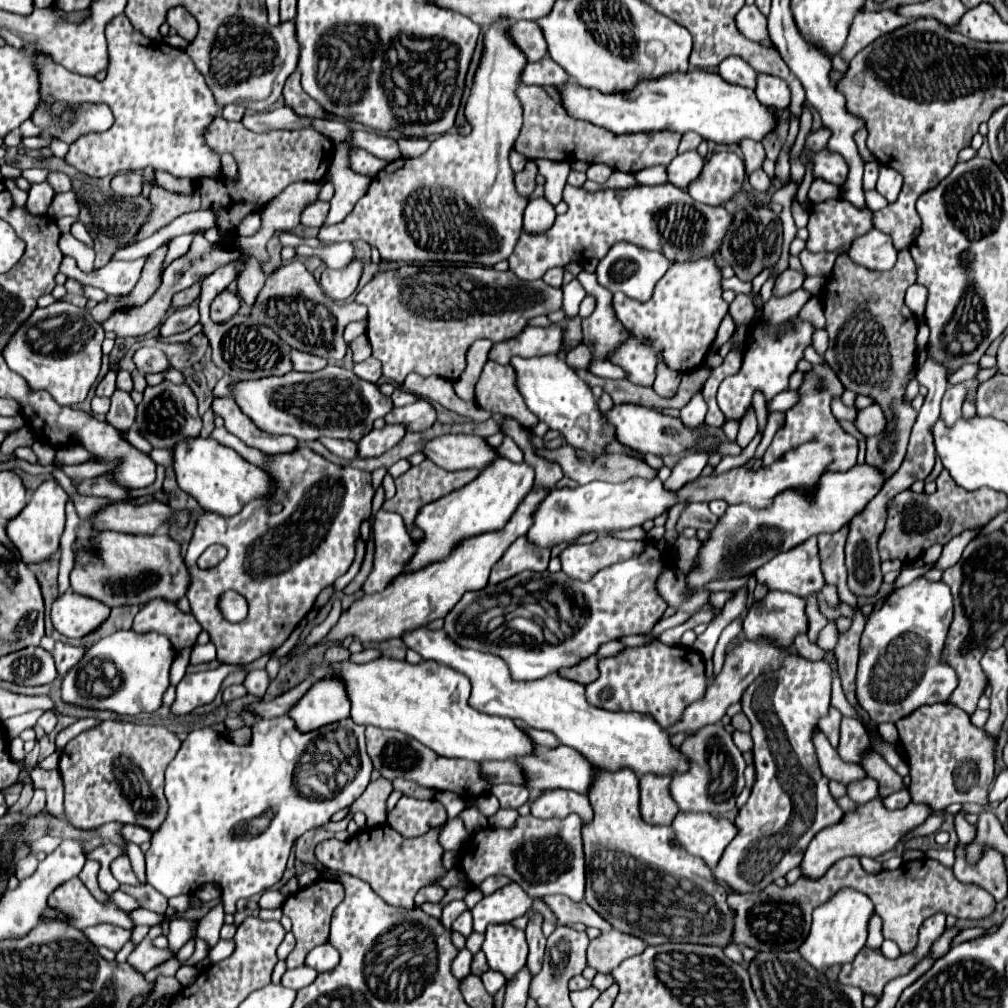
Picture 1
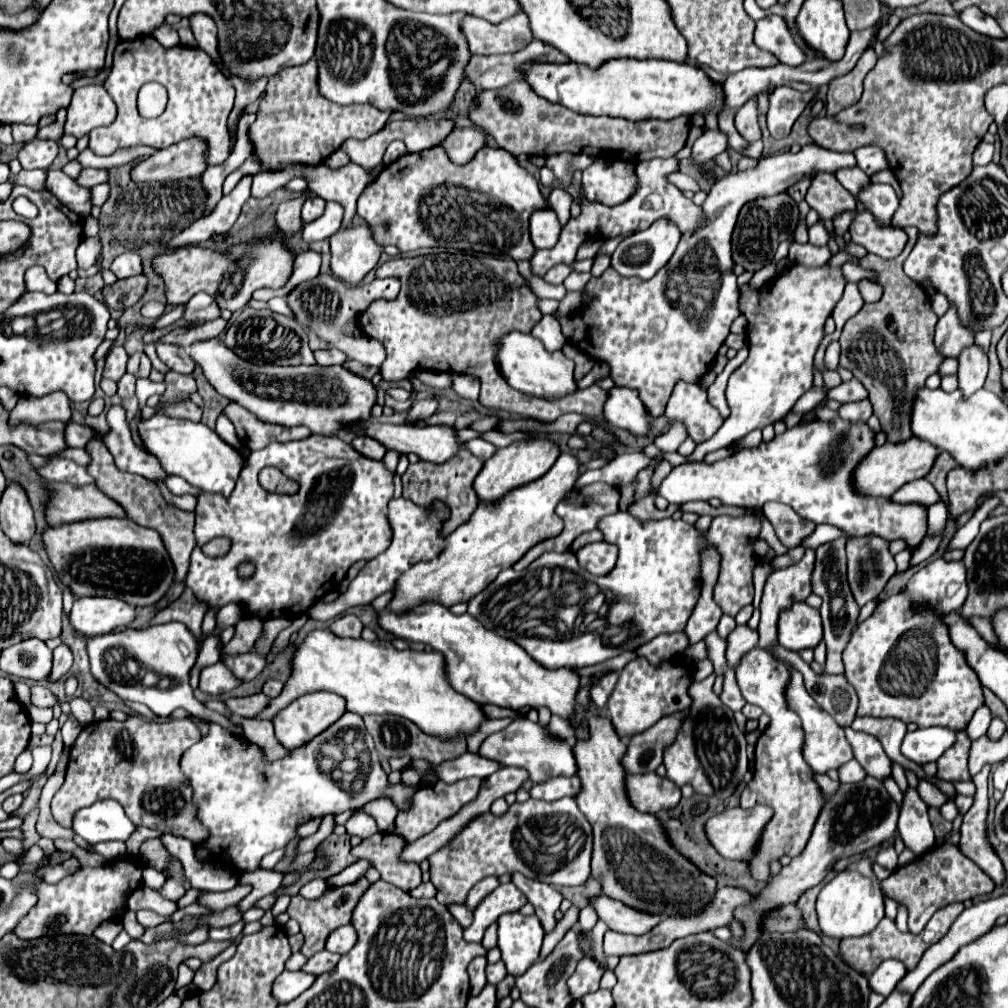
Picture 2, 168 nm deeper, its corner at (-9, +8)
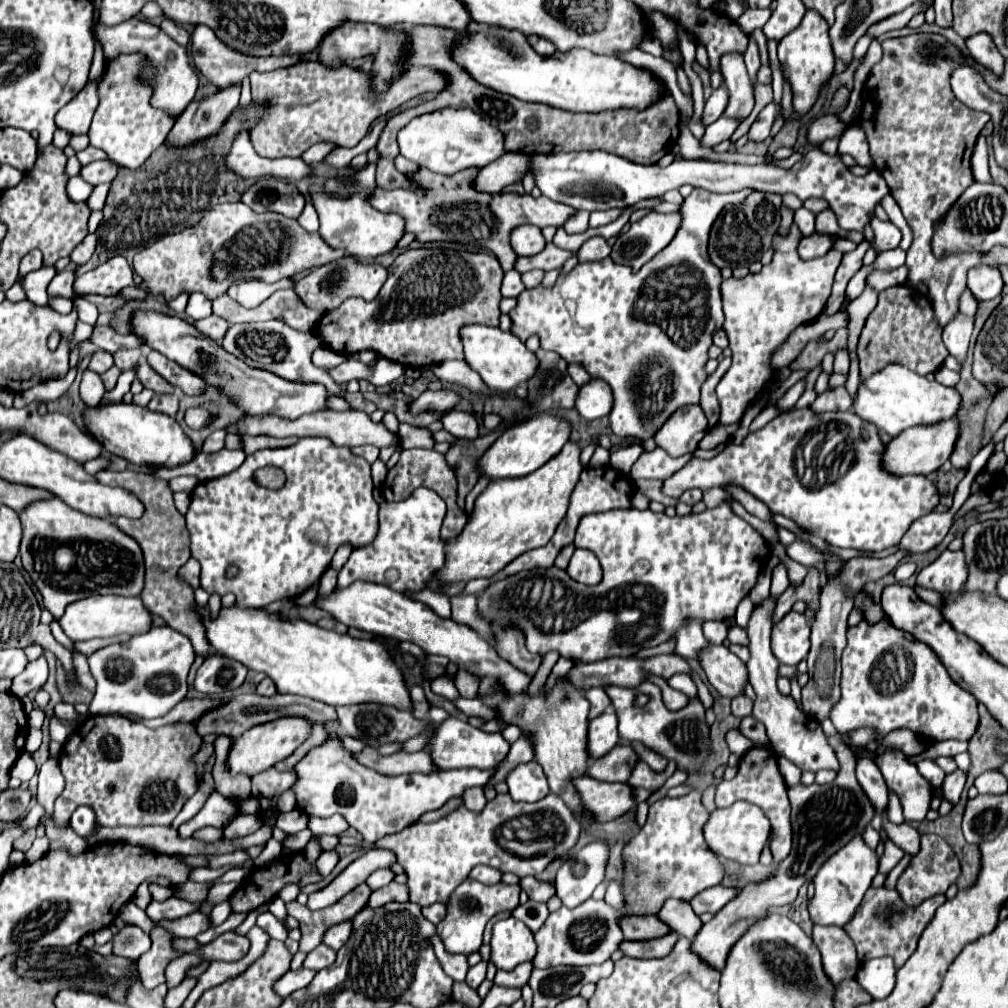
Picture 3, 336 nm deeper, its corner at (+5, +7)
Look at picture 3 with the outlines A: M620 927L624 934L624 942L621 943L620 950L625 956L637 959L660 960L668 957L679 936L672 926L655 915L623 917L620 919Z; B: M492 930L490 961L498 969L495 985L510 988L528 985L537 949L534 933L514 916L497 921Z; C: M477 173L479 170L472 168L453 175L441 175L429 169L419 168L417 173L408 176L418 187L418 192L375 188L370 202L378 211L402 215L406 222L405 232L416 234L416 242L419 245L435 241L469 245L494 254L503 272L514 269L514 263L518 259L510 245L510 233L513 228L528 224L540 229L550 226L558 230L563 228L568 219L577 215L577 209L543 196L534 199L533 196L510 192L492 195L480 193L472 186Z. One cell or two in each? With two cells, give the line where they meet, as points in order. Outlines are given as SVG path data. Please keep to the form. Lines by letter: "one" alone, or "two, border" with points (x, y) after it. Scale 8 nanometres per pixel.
A: two, border (674, 930), (665, 936), (659, 936), (655, 939), (624, 940)
B: two, border (531, 961), (521, 962), (509, 970), (498, 970)
C: one

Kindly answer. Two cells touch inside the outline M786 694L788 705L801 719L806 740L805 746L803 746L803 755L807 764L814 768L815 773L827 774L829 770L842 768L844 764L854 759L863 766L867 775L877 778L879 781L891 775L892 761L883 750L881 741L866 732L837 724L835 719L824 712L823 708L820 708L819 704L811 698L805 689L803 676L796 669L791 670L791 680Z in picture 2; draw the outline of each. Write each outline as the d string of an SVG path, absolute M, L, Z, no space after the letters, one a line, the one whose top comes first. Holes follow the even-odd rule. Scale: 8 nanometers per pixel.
M796 669L791 670L791 680L786 694L788 705L801 719L806 740L803 755L807 764L814 768L815 773L827 774L829 770L842 768L844 764L854 759L853 751L844 734L844 726L837 724L835 719L824 712L823 708L820 708L819 704L811 698L805 689L803 676Z
M844 726L844 734L853 751L854 760L863 766L867 775L879 781L891 775L892 761L878 738L849 726Z

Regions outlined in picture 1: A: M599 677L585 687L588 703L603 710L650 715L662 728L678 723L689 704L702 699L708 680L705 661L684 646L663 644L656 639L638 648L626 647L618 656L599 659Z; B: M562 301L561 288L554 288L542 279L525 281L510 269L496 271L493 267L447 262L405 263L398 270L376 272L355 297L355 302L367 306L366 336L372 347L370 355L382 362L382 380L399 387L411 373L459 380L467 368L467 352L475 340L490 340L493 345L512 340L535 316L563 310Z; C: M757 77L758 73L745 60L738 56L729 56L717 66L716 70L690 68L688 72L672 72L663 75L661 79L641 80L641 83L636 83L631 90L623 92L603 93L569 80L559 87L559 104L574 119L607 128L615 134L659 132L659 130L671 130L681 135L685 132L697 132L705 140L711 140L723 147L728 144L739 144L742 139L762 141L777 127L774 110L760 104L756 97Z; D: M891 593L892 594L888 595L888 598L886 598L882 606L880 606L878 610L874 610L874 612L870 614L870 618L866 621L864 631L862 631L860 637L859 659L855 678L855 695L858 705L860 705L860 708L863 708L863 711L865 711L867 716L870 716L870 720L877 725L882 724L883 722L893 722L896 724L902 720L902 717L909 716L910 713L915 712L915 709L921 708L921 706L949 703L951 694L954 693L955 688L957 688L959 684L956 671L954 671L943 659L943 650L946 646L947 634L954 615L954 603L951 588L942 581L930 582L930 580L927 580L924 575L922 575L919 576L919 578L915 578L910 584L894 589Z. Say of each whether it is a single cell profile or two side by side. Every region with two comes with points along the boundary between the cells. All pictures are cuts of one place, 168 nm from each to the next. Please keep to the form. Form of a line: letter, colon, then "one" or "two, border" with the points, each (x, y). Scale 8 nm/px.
A: one
B: one
C: two, border (716, 70), (727, 82), (742, 85), (754, 91)
D: one

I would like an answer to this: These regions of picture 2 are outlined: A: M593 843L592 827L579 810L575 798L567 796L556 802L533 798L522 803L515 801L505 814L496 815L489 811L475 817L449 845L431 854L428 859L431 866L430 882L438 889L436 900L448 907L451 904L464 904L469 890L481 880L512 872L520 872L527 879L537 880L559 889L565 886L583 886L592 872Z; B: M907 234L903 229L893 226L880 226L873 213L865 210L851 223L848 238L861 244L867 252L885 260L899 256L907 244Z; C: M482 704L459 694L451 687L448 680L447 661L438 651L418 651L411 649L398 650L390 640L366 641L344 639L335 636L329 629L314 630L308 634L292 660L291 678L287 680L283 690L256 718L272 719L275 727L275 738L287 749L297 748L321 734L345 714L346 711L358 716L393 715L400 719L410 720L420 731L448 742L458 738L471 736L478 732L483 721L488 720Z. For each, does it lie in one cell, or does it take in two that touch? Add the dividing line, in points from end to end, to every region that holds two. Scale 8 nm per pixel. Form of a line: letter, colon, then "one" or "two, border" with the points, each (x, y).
A: one
B: one
C: two, border (346, 710), (345, 700), (338, 693), (317, 690), (293, 699), (271, 718)

